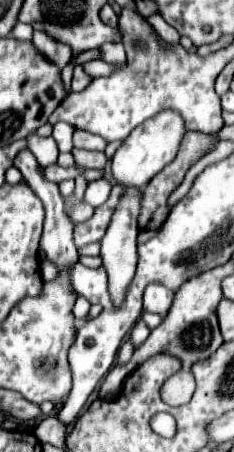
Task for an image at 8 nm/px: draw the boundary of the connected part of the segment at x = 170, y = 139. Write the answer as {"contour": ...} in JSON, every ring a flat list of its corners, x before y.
{"contour":[[161,111,153,119,149,119,149,123,141,123,141,127,131,131,127,139,123,139,123,143,113,155,111,173,115,183,123,187,135,187,135,189,141,189,143,185,147,185,167,163,173,161,183,133,185,133,185,127,177,111]]}

